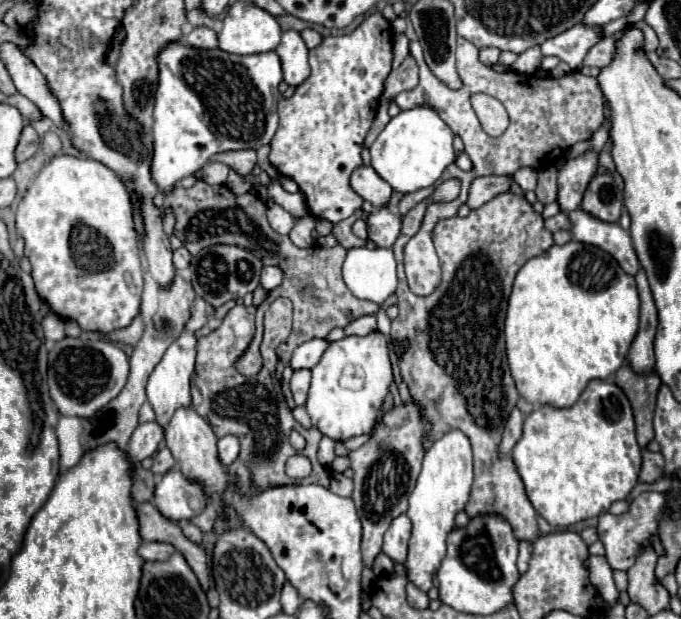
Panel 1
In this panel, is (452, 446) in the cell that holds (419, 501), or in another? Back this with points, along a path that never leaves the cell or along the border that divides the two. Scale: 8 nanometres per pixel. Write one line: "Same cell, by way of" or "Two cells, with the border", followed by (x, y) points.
Same cell, by way of (442, 475)

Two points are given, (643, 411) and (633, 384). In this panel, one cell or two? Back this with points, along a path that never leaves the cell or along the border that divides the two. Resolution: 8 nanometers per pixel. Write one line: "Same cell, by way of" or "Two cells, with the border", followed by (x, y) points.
Same cell, by way of (640, 397)

